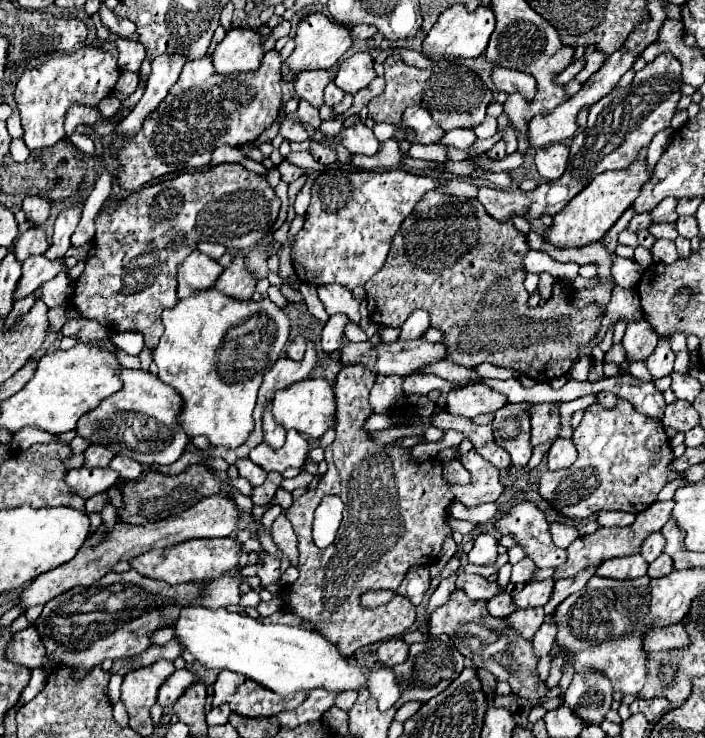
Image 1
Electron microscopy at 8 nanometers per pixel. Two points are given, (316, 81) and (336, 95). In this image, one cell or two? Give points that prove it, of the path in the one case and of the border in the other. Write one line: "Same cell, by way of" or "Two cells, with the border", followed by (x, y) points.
Two cells, with the border (324, 103), (324, 92), (326, 86), (331, 81), (333, 81)

